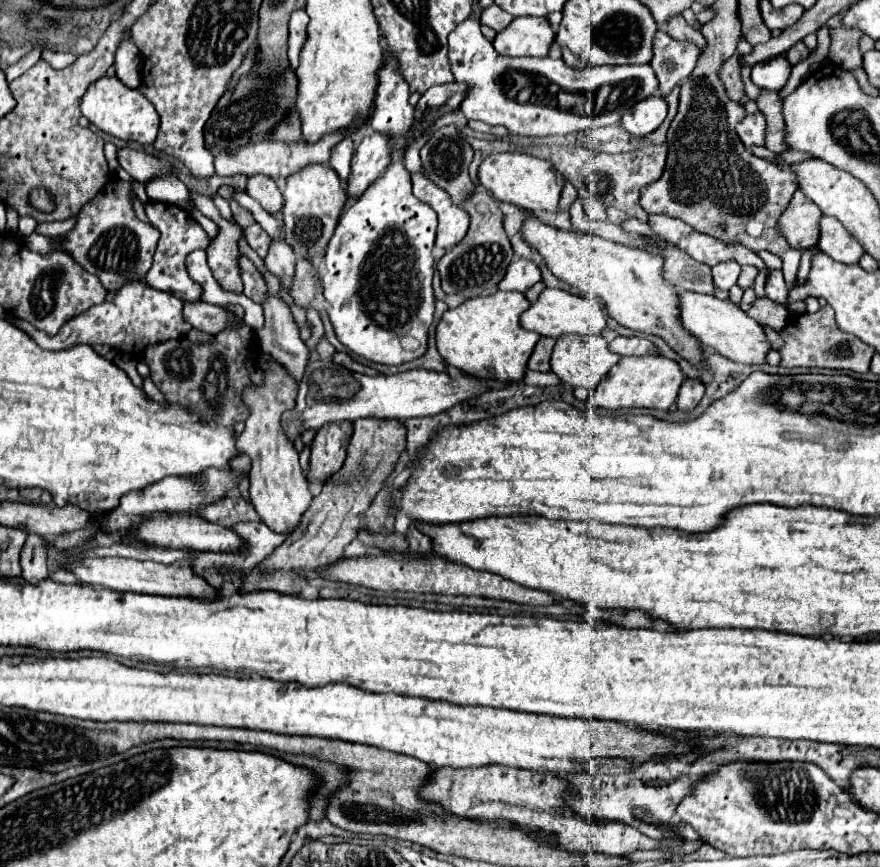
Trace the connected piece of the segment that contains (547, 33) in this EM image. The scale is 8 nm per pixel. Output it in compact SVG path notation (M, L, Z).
M520 16L514 18L506 30L498 32L494 48L504 56L546 56L554 36L546 18Z

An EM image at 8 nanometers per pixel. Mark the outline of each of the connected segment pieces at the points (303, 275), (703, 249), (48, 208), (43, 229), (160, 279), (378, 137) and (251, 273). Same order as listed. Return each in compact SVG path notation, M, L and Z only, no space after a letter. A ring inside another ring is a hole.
M298 258L296 262L296 278L292 284L292 298L296 300L296 304L308 308L314 294L316 294L316 270L312 270L312 264L304 258Z
M650 214L648 224L658 236L666 238L676 248L680 248L682 252L686 252L688 256L692 256L694 260L698 260L702 264L716 266L720 262L734 260L738 264L752 264L758 270L768 270L768 274L770 274L770 268L752 250L748 250L740 244L724 244L708 234L700 234L692 226L684 224L682 220L668 218L662 214Z
M34 188L28 196L28 202L40 212L52 212L54 210L54 196L48 194L46 188Z
M74 218L64 221L45 222L38 224L35 232L48 237L57 237L66 234L74 226Z
M148 202L146 204L146 216L148 216L150 224L160 232L160 242L158 242L158 248L156 248L156 254L154 254L154 264L152 264L150 272L146 274L144 282L150 288L174 294L176 298L180 298L184 302L200 300L200 294L202 294L200 284L196 284L188 276L184 260L192 250L198 250L198 248L206 250L208 248L208 244L210 244L208 234L200 228L200 224L196 224L196 220L192 220L192 216L186 210L182 210L180 206L174 206L174 204Z
M380 132L366 136L356 148L356 156L352 156L348 194L354 198L362 196L364 190L384 174L390 162L392 162L392 144L388 136Z
M246 256L240 258L240 272L244 282L244 294L256 304L264 304L264 296L268 296L268 286L260 272L256 270L256 266Z

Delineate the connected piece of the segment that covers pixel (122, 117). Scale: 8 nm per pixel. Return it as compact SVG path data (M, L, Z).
M104 76L90 84L86 94L82 96L82 116L86 116L96 128L102 132L116 136L126 142L138 144L152 144L158 134L158 116L152 104L142 96L140 90L132 90L124 86L116 76Z

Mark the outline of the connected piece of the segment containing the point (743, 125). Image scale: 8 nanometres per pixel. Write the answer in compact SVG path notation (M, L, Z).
M756 112L754 116L746 116L738 126L736 134L742 140L746 148L752 146L764 146L764 136L766 136L766 120L762 112Z

